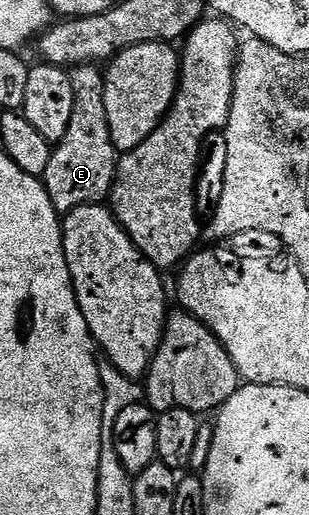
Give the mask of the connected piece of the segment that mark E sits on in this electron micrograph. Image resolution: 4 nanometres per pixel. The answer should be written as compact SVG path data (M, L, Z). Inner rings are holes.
M97 65L73 67L69 71L72 84L72 120L68 132L54 146L52 160L48 160L48 172L41 183L46 187L59 215L65 216L72 208L102 204L110 197L114 178L118 175L120 151L112 144L112 132L108 128L108 111L104 108L106 75Z

